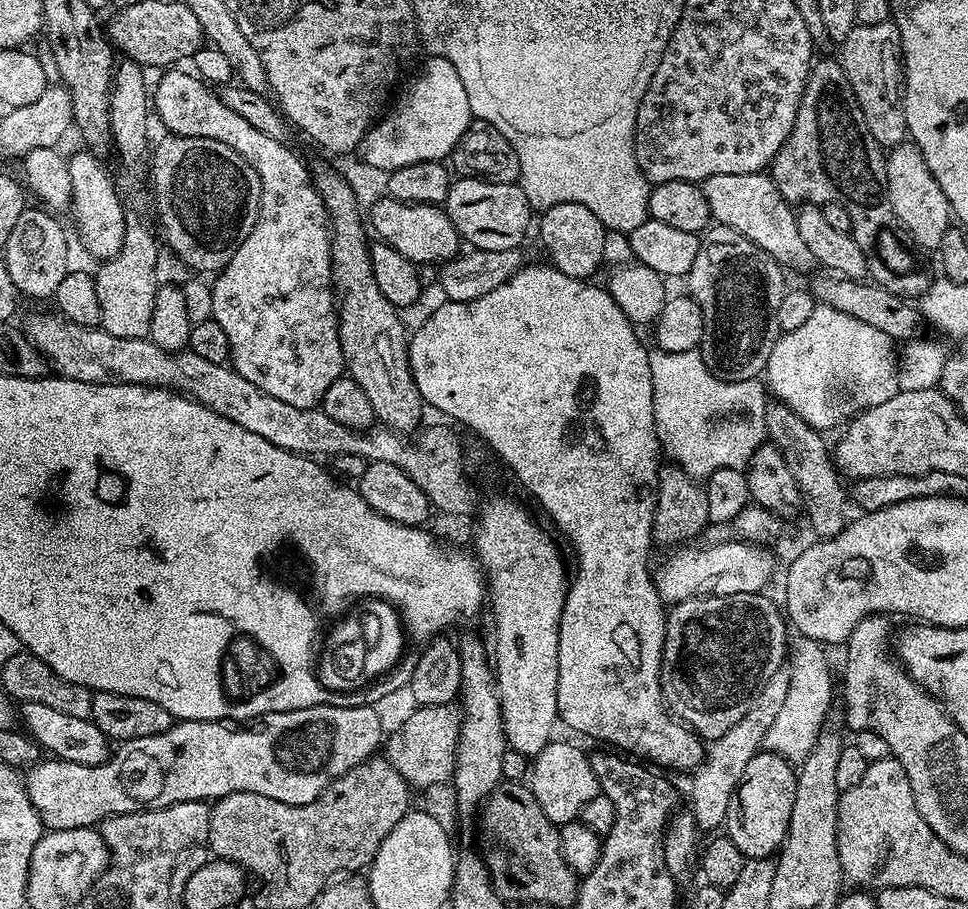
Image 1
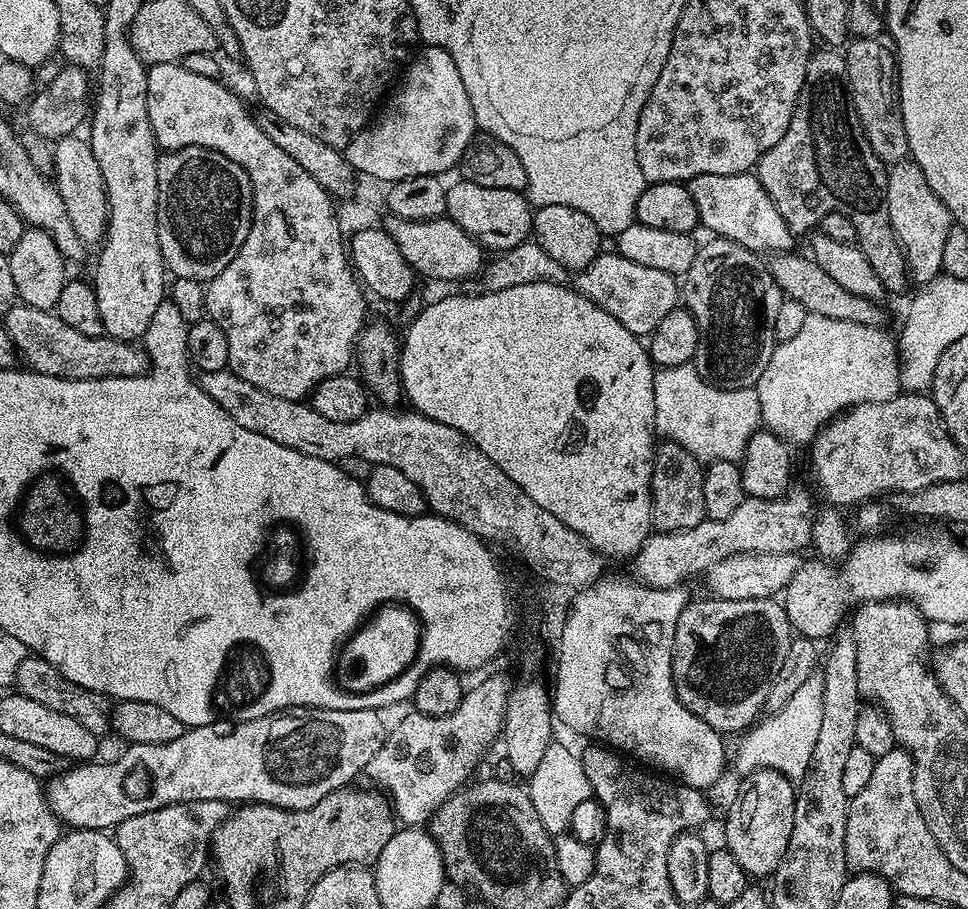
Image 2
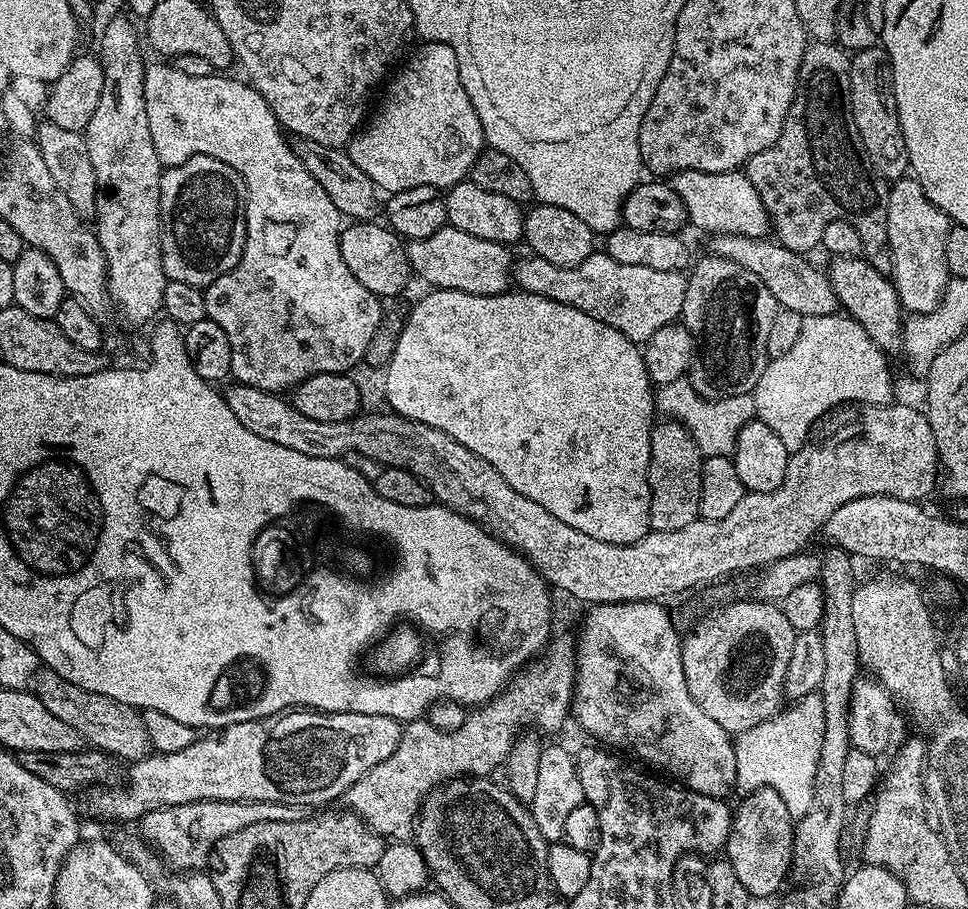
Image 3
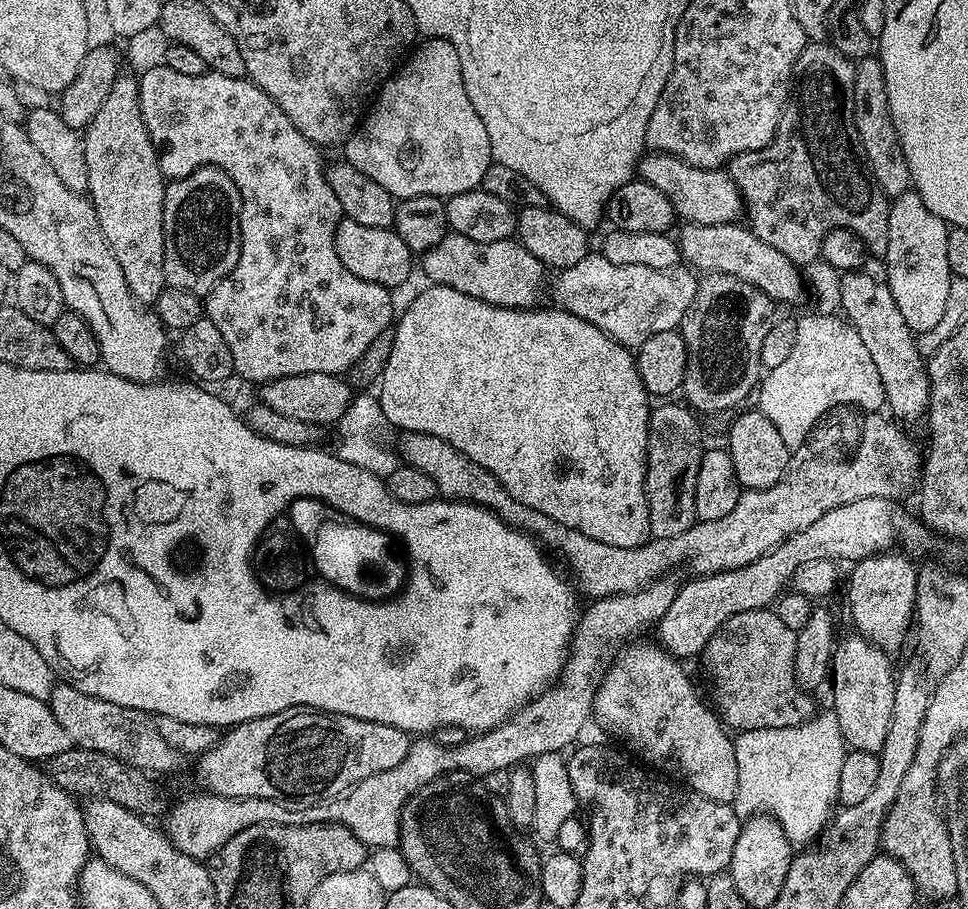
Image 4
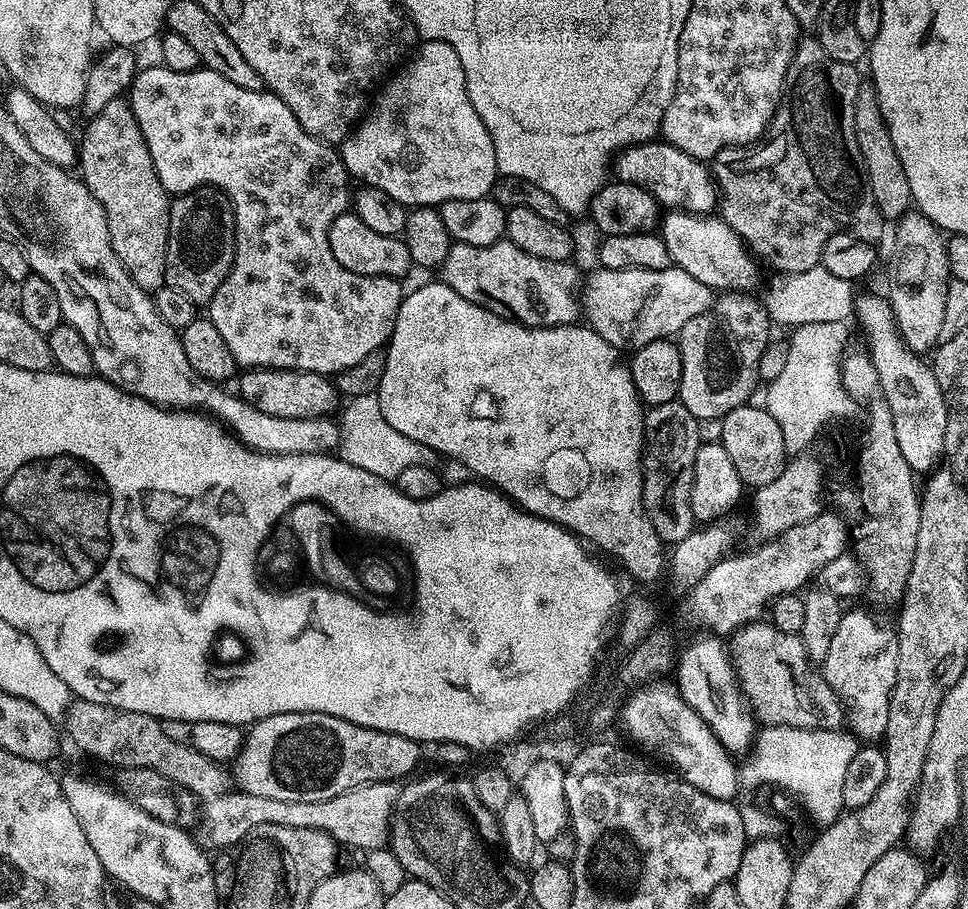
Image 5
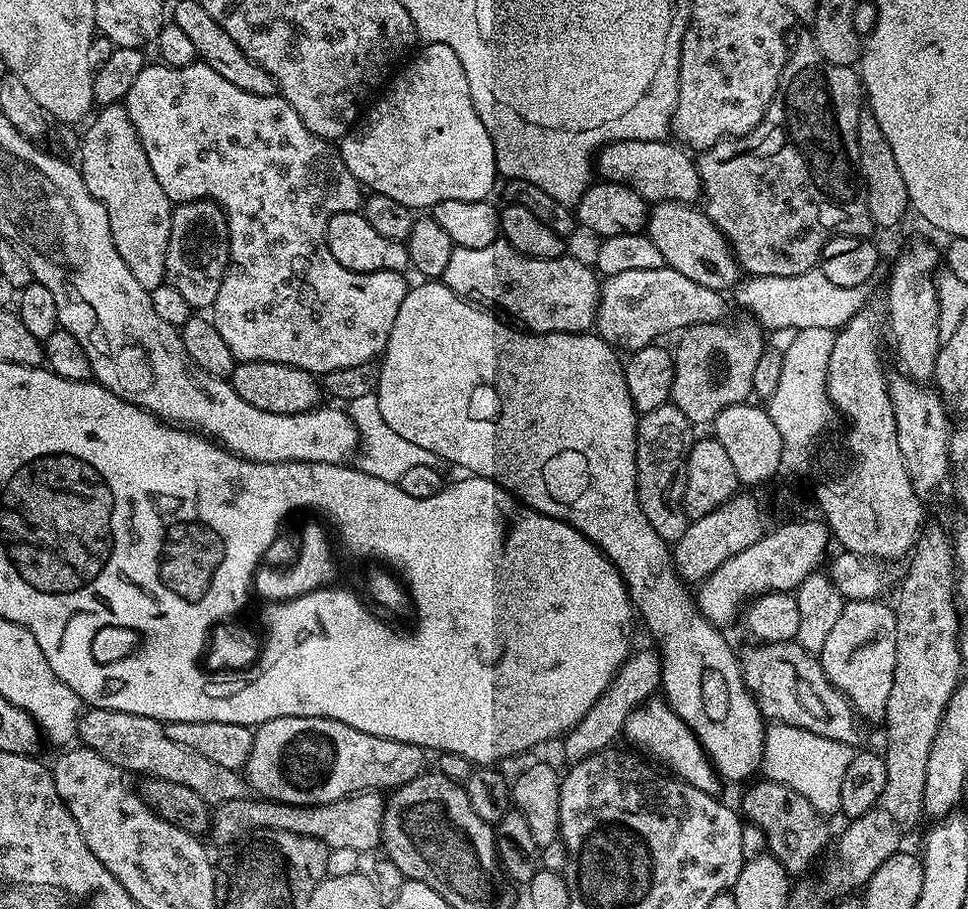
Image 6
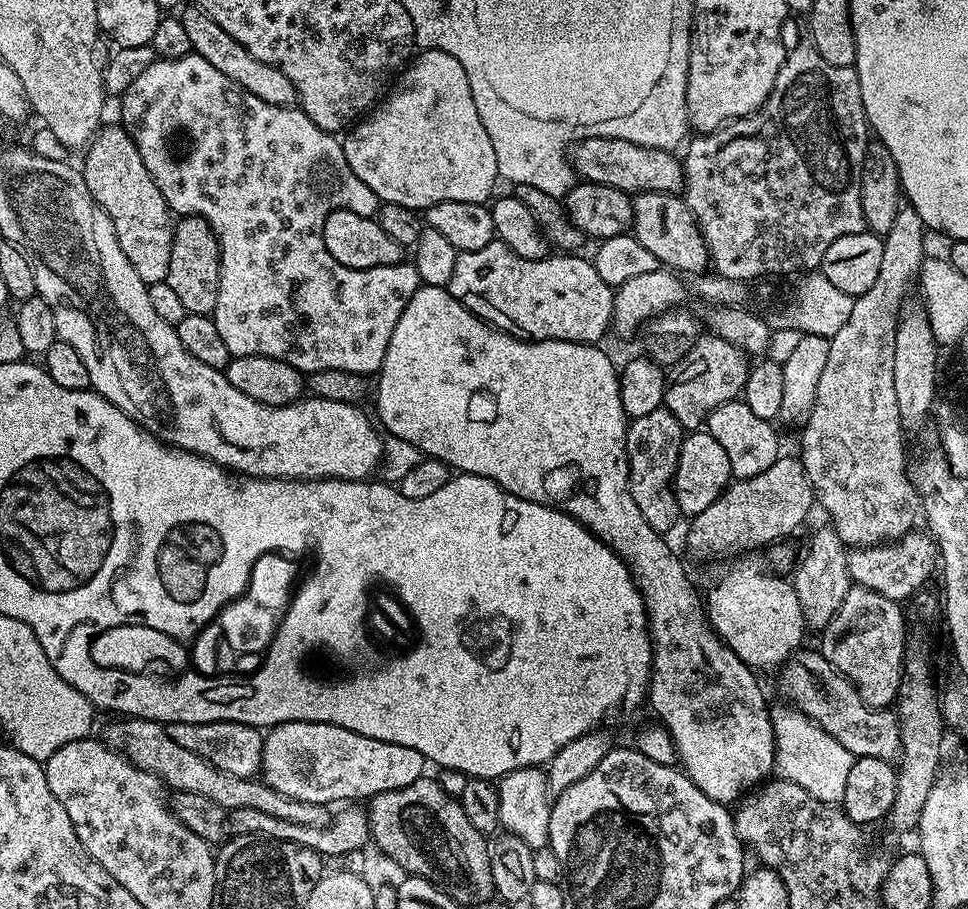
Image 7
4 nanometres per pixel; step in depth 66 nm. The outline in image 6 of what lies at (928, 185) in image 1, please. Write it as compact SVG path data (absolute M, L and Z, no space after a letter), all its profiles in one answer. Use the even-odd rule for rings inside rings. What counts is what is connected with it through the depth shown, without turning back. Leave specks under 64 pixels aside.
M916 240L897 262L888 282L888 324L896 343L896 356L905 373L917 382L928 382L936 371L936 353L942 343L938 334L938 290L935 279L942 264L939 247Z

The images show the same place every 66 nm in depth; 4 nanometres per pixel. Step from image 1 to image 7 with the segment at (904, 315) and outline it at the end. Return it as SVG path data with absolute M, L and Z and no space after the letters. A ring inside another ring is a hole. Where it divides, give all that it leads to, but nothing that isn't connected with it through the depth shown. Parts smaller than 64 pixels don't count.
M637 192L632 196L631 235L635 236L654 258L658 258L665 269L675 270L680 274L703 273L709 267L710 257L704 235L700 233L694 214L688 209L683 195L674 192Z

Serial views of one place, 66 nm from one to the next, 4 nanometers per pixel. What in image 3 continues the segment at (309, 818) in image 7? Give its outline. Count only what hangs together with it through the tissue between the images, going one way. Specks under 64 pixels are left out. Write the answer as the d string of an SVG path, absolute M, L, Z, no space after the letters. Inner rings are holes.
M41 667L32 677L31 691L54 714L54 718L62 718L66 726L74 726L78 730L81 741L93 749L100 749L112 758L121 756L124 762L141 760L149 755L150 741L143 717L137 709L128 704L114 702L114 698L106 698L106 694L94 694L90 690L82 690L82 686L74 686L74 682L66 682L62 674L53 668Z

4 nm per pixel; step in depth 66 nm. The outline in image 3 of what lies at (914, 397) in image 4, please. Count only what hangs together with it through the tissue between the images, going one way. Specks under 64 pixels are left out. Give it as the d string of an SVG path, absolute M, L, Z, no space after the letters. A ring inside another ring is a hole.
M837 256L831 263L832 265L826 268L826 275L839 307L852 319L858 321L862 330L870 334L872 341L885 354L899 353L902 348L906 320L902 315L900 299L891 279L877 270L873 264L858 256Z

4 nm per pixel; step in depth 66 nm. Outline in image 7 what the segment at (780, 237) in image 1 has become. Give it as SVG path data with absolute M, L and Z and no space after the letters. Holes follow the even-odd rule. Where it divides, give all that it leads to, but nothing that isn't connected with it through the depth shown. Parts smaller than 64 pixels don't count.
M595 136L578 140L570 149L570 163L577 177L589 184L605 184L623 192L674 192L684 191L684 165L669 150L658 150L626 142L622 138Z

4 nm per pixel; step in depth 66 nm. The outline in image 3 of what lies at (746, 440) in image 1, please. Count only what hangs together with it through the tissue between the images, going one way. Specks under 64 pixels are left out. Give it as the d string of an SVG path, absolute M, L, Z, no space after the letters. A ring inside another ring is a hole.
M687 379L675 380L663 385L658 392L658 408L665 417L678 421L690 430L694 442L704 456L731 456L738 434L746 422L750 422L756 415L754 398L750 394L738 394L725 400L707 400L699 396L694 386Z

